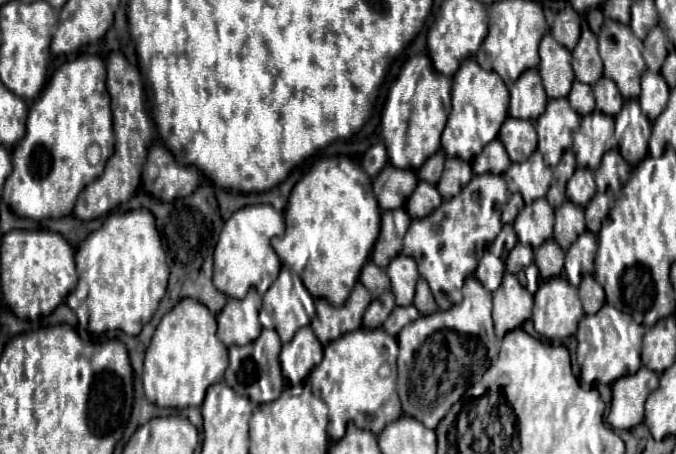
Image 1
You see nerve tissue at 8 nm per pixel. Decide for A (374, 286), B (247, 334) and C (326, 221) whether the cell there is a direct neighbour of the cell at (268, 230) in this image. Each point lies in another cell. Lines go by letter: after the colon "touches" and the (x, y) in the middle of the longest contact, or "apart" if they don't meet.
A: apart
B: touches (246, 293)
C: touches (276, 236)

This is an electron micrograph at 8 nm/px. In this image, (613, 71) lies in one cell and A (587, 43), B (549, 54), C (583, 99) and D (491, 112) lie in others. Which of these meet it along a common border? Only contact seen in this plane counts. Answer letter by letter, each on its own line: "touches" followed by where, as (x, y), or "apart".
A: touches (599, 54)
B: apart
C: apart
D: apart

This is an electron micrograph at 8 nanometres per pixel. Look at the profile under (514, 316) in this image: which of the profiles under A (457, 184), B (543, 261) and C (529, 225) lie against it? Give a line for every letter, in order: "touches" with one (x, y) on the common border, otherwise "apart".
A: apart
B: apart
C: apart

